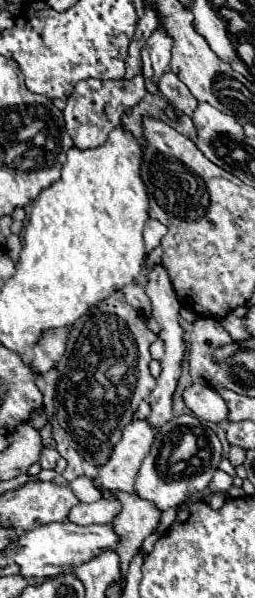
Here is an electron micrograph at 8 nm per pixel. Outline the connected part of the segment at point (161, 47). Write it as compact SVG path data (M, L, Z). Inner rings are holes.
M157 28L141 50L143 78L145 78L145 88L149 94L159 94L159 78L165 70L169 70L171 44L173 40L165 34L165 30Z

